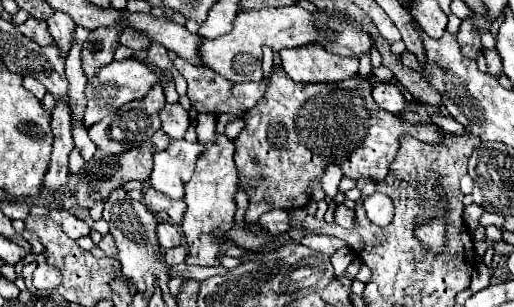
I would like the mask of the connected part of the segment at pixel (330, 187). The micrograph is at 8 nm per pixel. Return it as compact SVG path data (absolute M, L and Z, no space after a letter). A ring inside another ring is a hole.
M326 170L324 172L324 180L322 180L322 188L326 192L326 196L332 200L336 194L338 194L338 182L342 178L342 172L340 170Z

